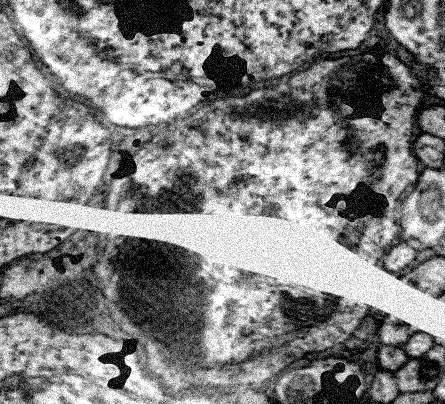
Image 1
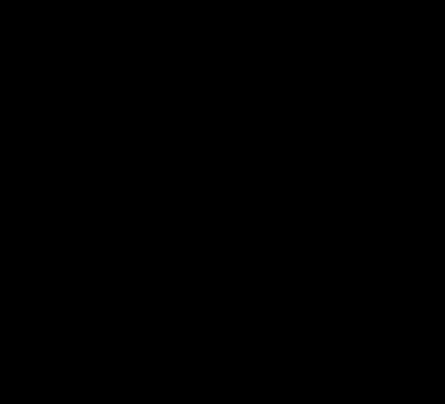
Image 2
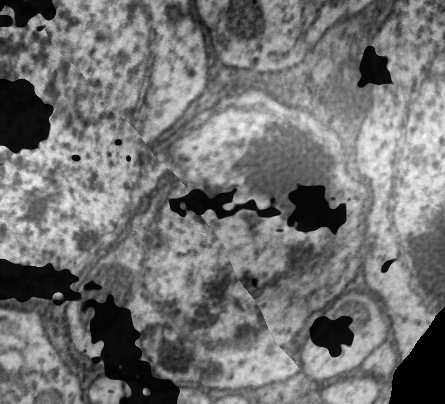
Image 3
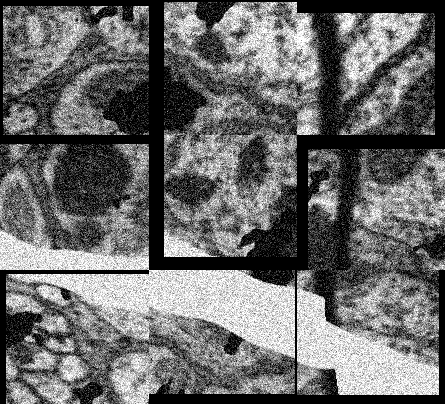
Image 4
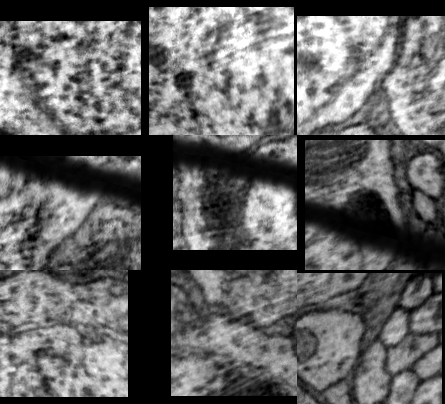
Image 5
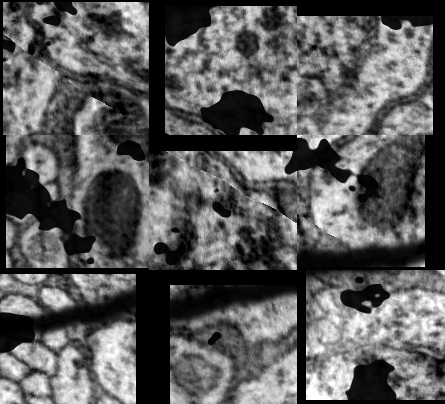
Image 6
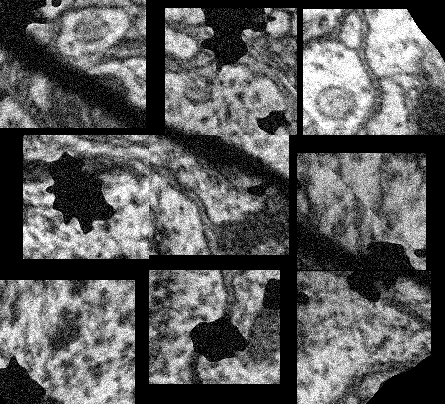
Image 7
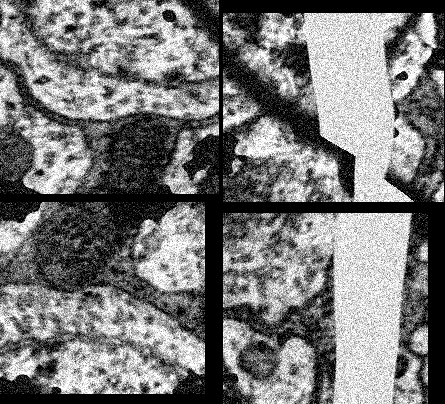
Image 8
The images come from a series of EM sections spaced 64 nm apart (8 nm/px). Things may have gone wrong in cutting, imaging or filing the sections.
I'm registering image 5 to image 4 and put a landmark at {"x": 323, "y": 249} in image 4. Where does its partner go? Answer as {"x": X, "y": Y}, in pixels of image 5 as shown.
{"x": 197, "y": 202}

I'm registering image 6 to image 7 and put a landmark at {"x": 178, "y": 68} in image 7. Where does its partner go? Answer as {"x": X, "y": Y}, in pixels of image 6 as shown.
{"x": 80, "y": 292}

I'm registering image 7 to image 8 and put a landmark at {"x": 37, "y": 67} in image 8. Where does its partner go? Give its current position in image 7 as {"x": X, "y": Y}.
{"x": 184, "y": 338}

